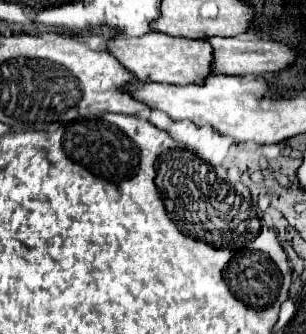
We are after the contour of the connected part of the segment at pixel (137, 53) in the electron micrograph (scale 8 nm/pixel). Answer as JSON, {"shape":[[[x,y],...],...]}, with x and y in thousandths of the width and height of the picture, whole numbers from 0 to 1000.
{"shape":[[[493,96],[467,114],[415,114],[382,108],[356,120],[356,156],[376,174],[454,228],[448,240],[467,246],[533,246],[533,251],[663,251],[676,228],[690,228],[696,192],[696,144],[676,120],[618,120],[618,114],[572,114],[533,96]]]}

